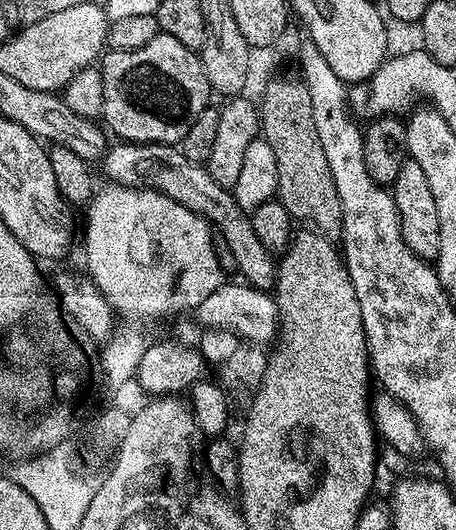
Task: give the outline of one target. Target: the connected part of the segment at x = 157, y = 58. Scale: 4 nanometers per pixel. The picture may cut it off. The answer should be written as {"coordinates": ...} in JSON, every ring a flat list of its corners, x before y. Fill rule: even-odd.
{"coordinates":[[158,33,150,41,146,41,146,45,133,51,105,50,98,66,102,73,104,98,102,123,111,134,112,131,116,134,117,140,129,143,179,144,180,139,186,137,186,129,194,125,194,117,198,117,202,109,210,106,208,78,199,54,169,35]]}

